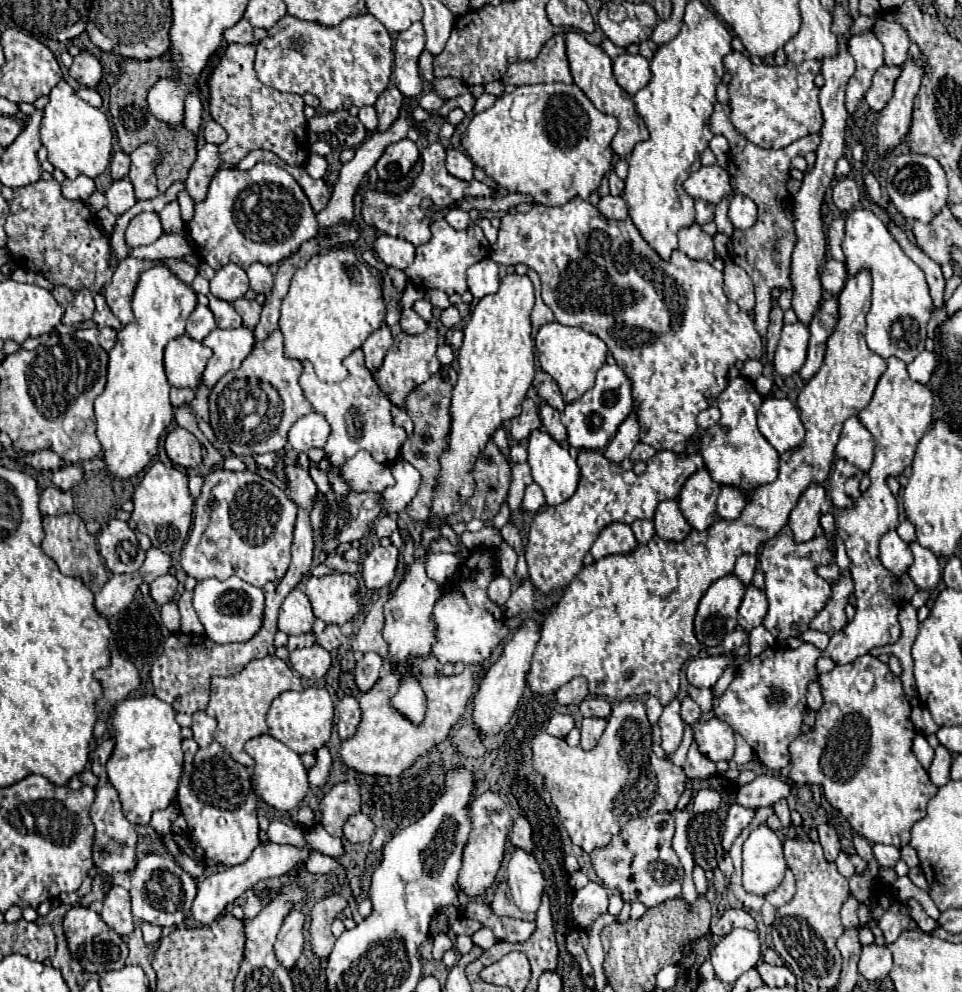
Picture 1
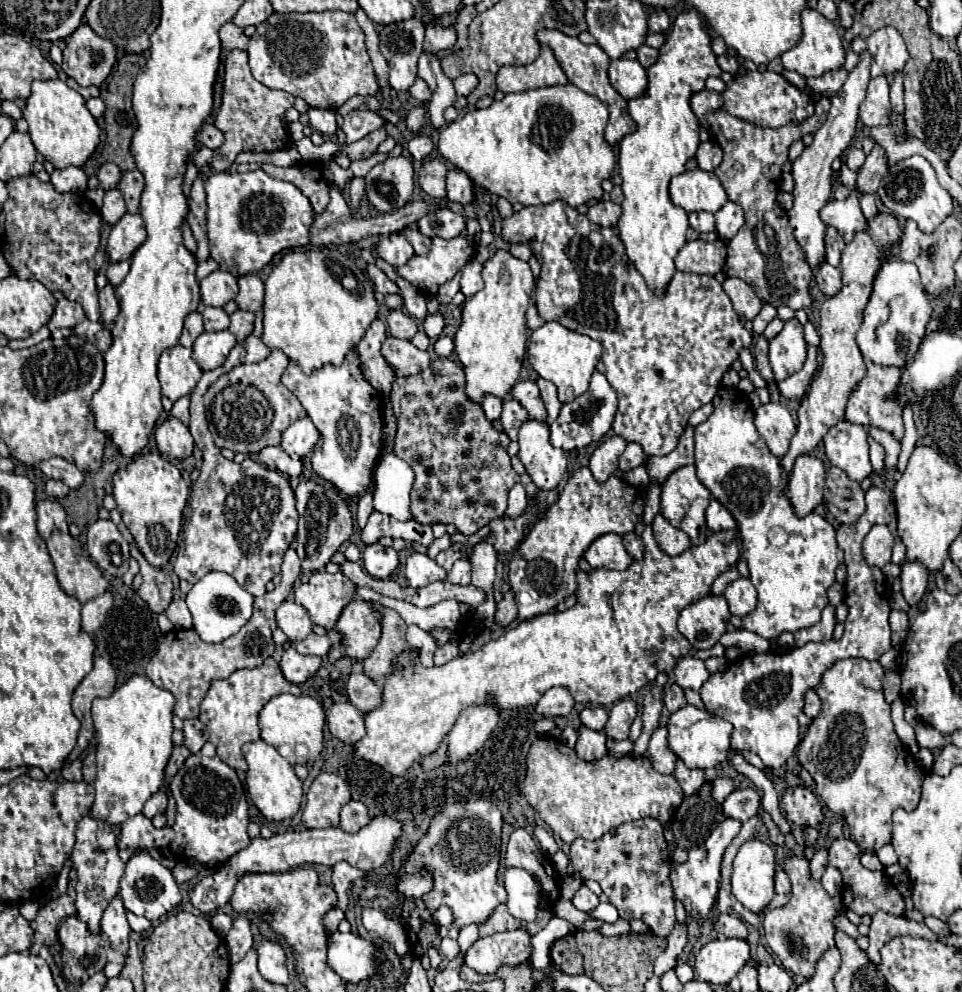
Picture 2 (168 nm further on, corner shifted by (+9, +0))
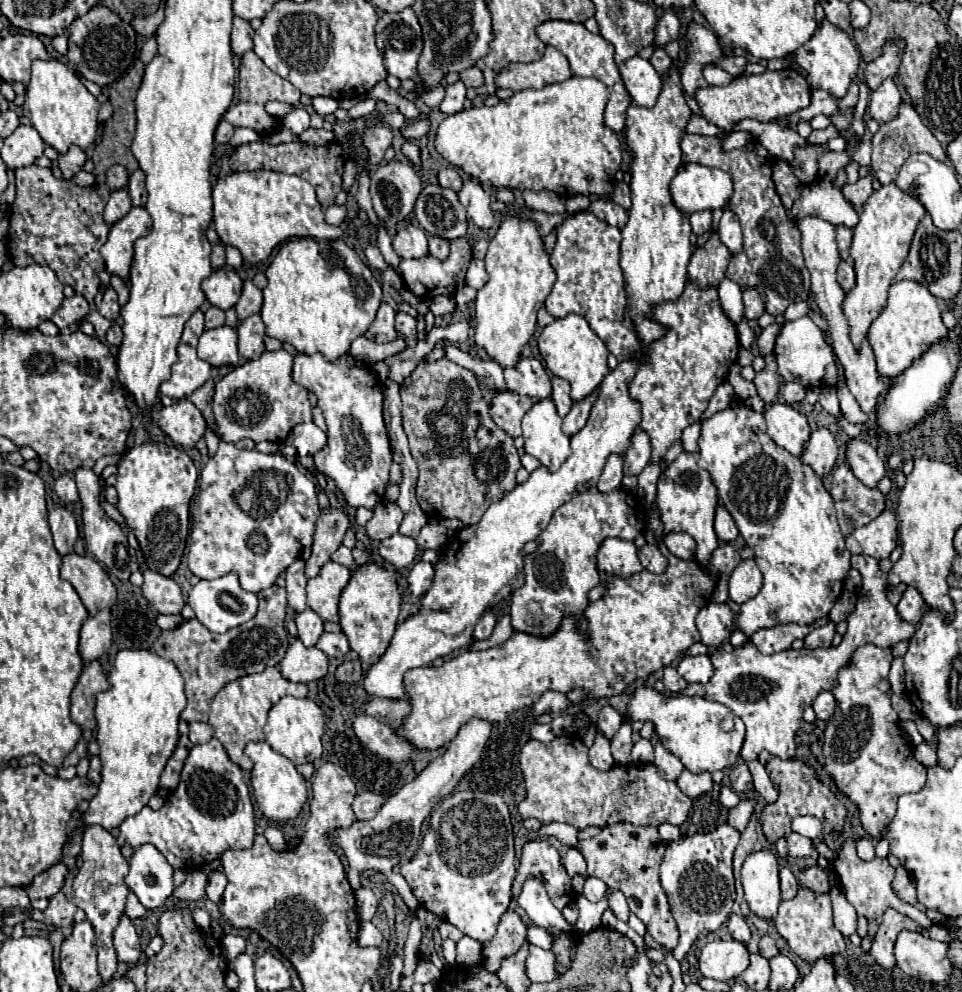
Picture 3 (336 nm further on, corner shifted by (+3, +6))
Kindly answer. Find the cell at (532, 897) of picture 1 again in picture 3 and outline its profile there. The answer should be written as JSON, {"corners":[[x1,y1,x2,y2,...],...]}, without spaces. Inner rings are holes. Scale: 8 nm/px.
{"corners":[[530,878,524,882,520,898,512,900,507,911,514,911,517,907,522,908,530,916,530,920,540,928,560,930,564,934,572,934,572,924,550,902,544,886,536,878]]}

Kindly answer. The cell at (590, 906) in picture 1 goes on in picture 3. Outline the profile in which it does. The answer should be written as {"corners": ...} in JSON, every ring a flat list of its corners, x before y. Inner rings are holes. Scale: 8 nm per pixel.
{"corners":[[592,876,586,878,586,884,584,884,584,892,582,892,582,894,584,894,590,902,600,902,606,892,608,892,608,886,606,886,600,878,592,878]]}

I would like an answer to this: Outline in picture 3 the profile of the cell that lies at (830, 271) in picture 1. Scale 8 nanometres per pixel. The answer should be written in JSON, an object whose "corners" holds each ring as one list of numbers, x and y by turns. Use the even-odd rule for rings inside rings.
{"corners":[[842,262,838,266,838,284,844,288,844,292,850,292,856,286,856,276,854,276,854,268,846,262]]}

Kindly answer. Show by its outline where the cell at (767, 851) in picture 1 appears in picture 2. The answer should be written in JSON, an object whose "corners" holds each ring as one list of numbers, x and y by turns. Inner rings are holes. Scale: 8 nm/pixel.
{"corners":[[748,840,740,846,734,866,732,866,732,894,738,902,742,902,752,912,762,912,770,898,774,898,774,872,776,872,776,860,774,860,774,848,762,840]]}

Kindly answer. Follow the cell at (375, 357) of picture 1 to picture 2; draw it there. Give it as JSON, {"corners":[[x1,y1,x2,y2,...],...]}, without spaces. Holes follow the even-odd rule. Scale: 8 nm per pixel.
{"corners":[[374,320,370,324,370,328,366,330,364,338,358,342,356,352,360,354,360,364,362,364,362,372,366,376,366,380,382,394,388,396,392,382,394,382,394,374,392,370,386,366,386,360,380,354,380,346,386,340,386,326,382,320]]}

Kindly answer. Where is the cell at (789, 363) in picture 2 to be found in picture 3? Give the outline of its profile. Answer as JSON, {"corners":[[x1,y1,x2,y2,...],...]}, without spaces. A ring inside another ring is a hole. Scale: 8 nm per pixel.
{"corners":[[802,316,798,320,786,322,776,338,776,346,774,346,774,356,778,362,778,374,790,382,790,380,798,380,804,388,812,388,812,386,836,386,840,378,844,378,842,368,838,366,838,358,832,350,832,346,826,340,826,334,808,318]]}

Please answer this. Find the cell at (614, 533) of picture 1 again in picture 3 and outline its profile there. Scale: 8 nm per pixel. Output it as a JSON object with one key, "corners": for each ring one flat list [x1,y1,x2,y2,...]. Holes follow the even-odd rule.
{"corners":[[606,538,602,542,598,552,598,568,608,576,618,578,628,578,644,570,638,560,638,550,634,542,626,542,620,538]]}

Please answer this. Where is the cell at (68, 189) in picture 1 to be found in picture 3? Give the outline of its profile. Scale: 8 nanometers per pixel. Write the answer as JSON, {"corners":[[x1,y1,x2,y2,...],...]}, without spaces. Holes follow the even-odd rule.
{"corners":[[72,146,66,154,60,154,58,164,60,164,60,170,62,170,64,178,70,180,76,172,80,172,82,166,84,166,84,160,86,160,86,154,78,146]]}

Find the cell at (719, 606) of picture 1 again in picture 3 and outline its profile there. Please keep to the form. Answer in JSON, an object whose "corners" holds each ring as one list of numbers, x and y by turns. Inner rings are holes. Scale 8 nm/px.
{"corners":[[708,604,696,616,696,626,702,636,702,644,718,648,728,642,734,630,734,614,726,604]]}

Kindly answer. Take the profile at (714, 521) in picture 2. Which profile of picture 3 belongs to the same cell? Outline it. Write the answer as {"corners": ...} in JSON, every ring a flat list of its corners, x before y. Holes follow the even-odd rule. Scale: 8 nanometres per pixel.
{"corners":[[718,506,718,508,716,508,714,530,716,530,716,536,718,536,722,542,734,542,734,540,738,538,738,528,736,528,732,516,728,514,728,510,726,510,724,506]]}

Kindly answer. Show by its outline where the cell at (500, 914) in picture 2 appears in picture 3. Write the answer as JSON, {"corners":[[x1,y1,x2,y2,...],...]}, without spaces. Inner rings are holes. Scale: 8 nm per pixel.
{"corners":[[506,912,498,924,498,932,492,938,492,944,484,946,484,962,482,966,496,974,502,966,502,960,516,954,526,942,526,926,516,912]]}

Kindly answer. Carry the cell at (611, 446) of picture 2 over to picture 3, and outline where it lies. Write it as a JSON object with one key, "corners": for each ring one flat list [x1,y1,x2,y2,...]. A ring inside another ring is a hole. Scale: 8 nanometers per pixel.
{"corners":[[612,454,602,470,600,480,598,480,598,490,602,494,610,494,620,488,620,482,622,482,622,456]]}

